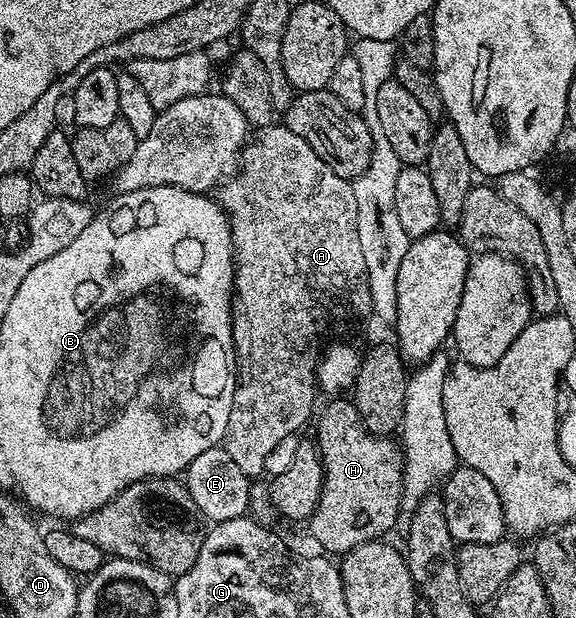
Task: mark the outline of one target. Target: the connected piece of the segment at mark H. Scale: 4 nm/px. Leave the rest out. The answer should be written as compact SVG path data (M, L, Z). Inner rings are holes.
M335 396L331 403L324 408L323 411L320 409L318 411L317 417L314 419L315 422L315 435L313 435L313 441L319 451L319 458L323 462L323 491L319 497L319 503L315 505L314 512L311 513L309 519L309 527L311 526L311 534L324 546L326 553L331 556L342 556L350 552L353 548L357 548L361 544L366 542L374 542L376 540L382 539L383 534L386 530L391 530L395 526L395 521L401 518L401 507L403 504L403 488L405 485L405 479L403 477L403 452L398 441L392 440L387 436L380 436L378 434L369 433L363 426L363 421L361 416L357 412L354 401L347 396Z

